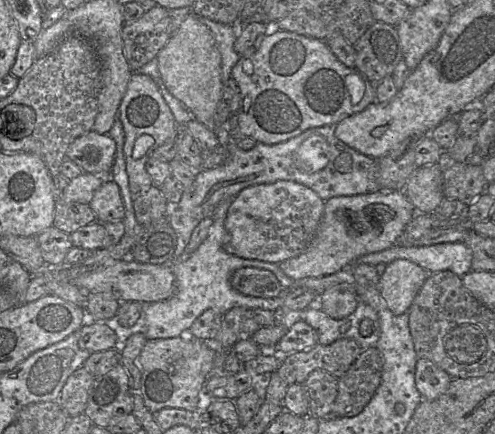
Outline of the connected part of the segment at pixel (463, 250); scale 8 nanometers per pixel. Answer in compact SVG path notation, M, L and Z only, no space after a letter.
M462 242L438 243L428 246L393 245L378 252L366 253L356 261L364 263L404 259L416 263L428 274L450 271L460 277L471 271L472 252Z

